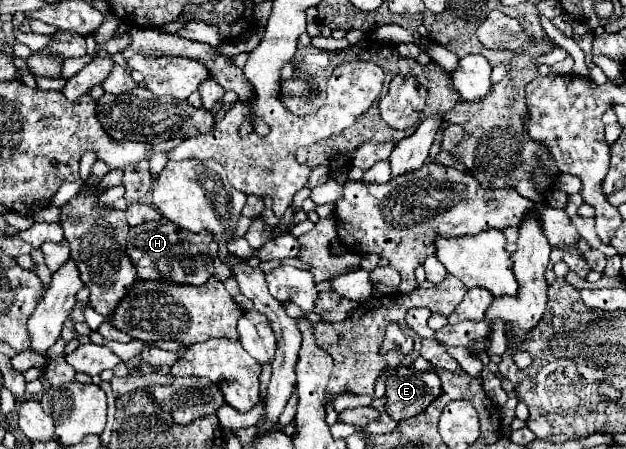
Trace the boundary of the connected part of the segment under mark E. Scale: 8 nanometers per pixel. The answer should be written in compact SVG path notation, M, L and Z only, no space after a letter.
M388 367L386 379L386 413L394 421L404 421L408 417L424 411L440 395L440 379L430 371L416 371L412 367Z

